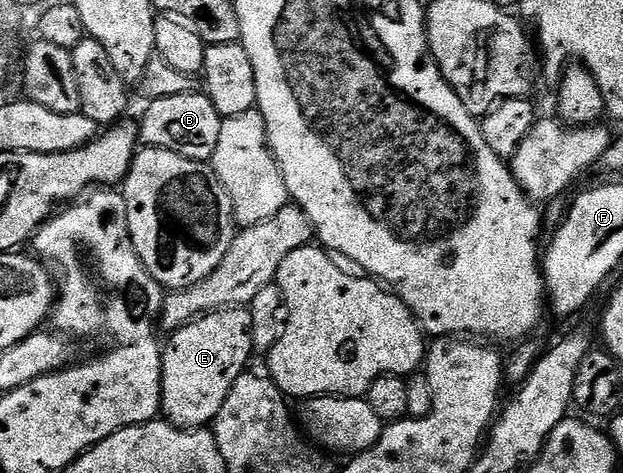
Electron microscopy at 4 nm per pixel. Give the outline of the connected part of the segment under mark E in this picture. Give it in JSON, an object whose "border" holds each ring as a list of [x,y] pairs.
{"border":[[[250,308],[219,309],[216,313],[206,313],[185,327],[174,330],[162,346],[163,351],[163,403],[161,413],[166,420],[179,429],[201,429],[210,426],[225,403],[225,395],[237,383],[237,379],[248,368],[247,360],[253,357],[251,348],[251,328],[253,319]]]}

